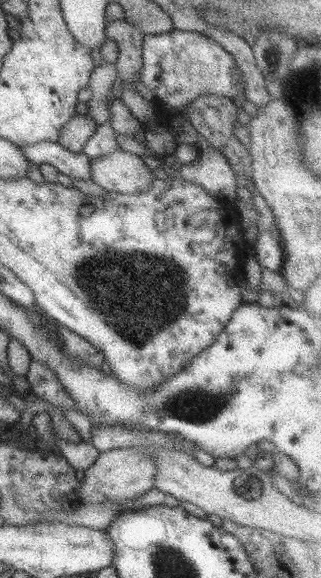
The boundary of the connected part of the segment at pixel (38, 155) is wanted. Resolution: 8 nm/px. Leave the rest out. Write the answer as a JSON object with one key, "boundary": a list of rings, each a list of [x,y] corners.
{"boundary":[[[44,141],[28,146],[18,146],[31,162],[51,164],[59,172],[72,178],[88,180],[92,176],[91,159],[83,152],[66,150],[58,141]]]}

